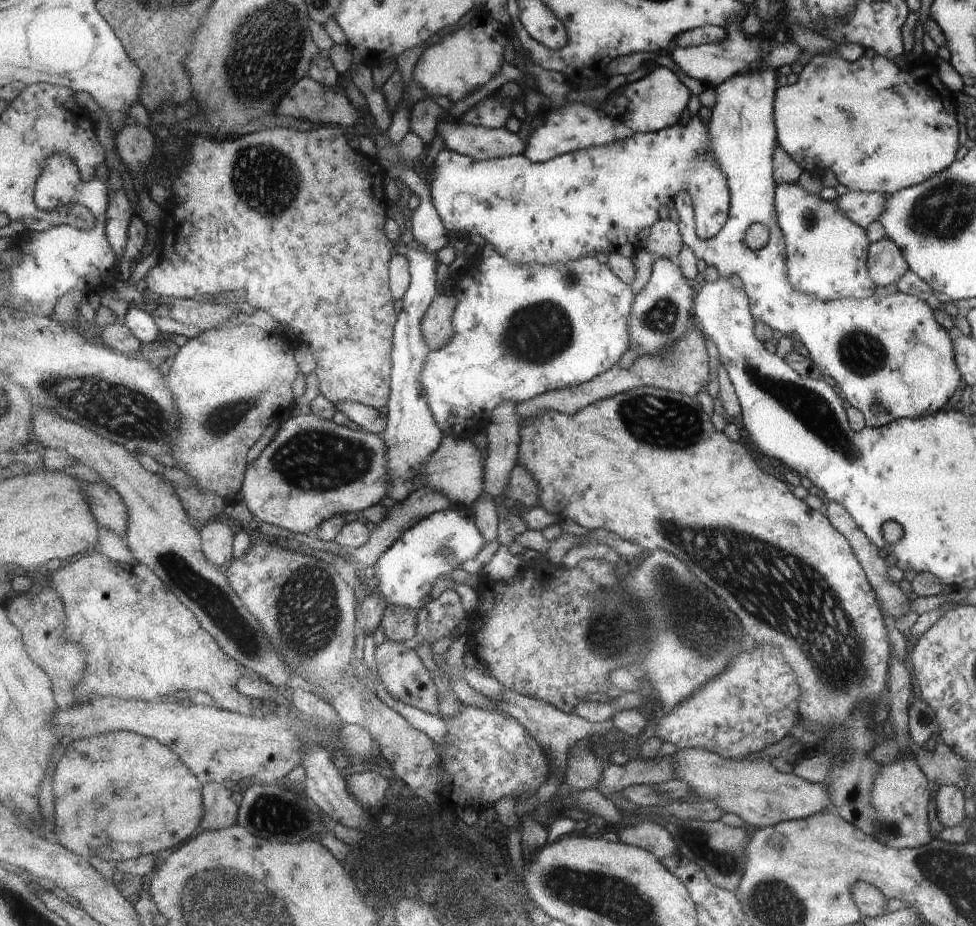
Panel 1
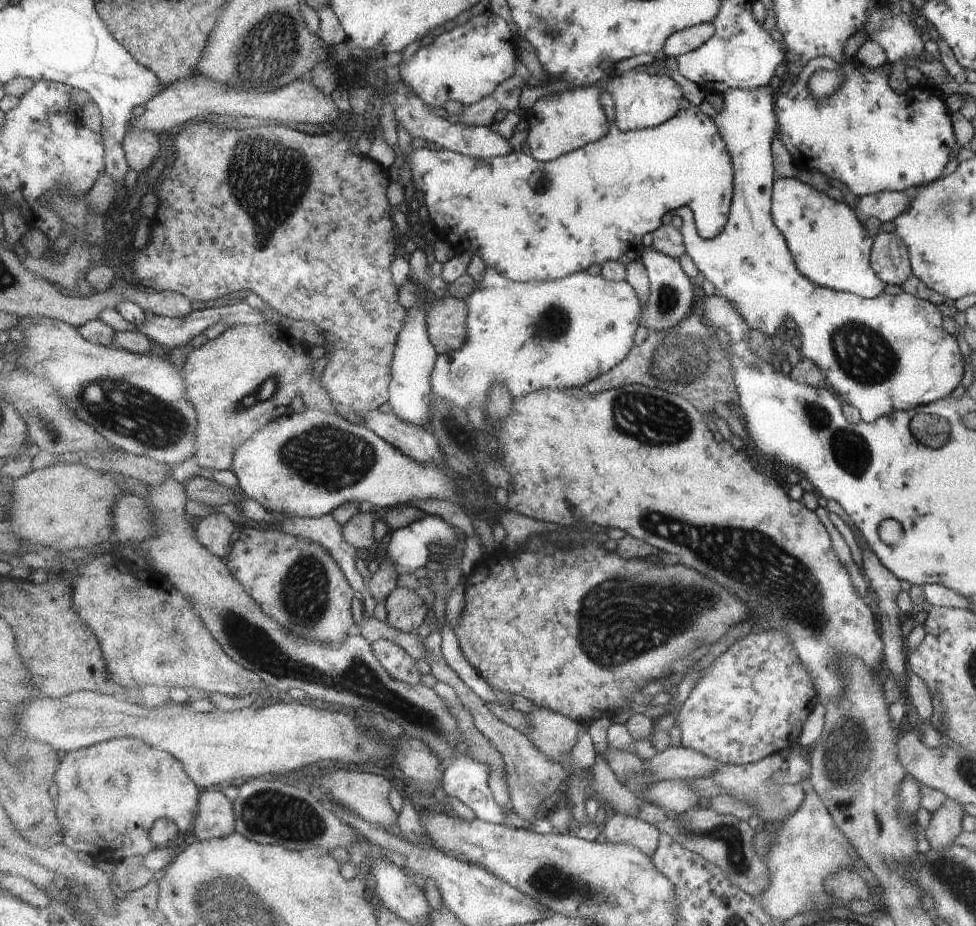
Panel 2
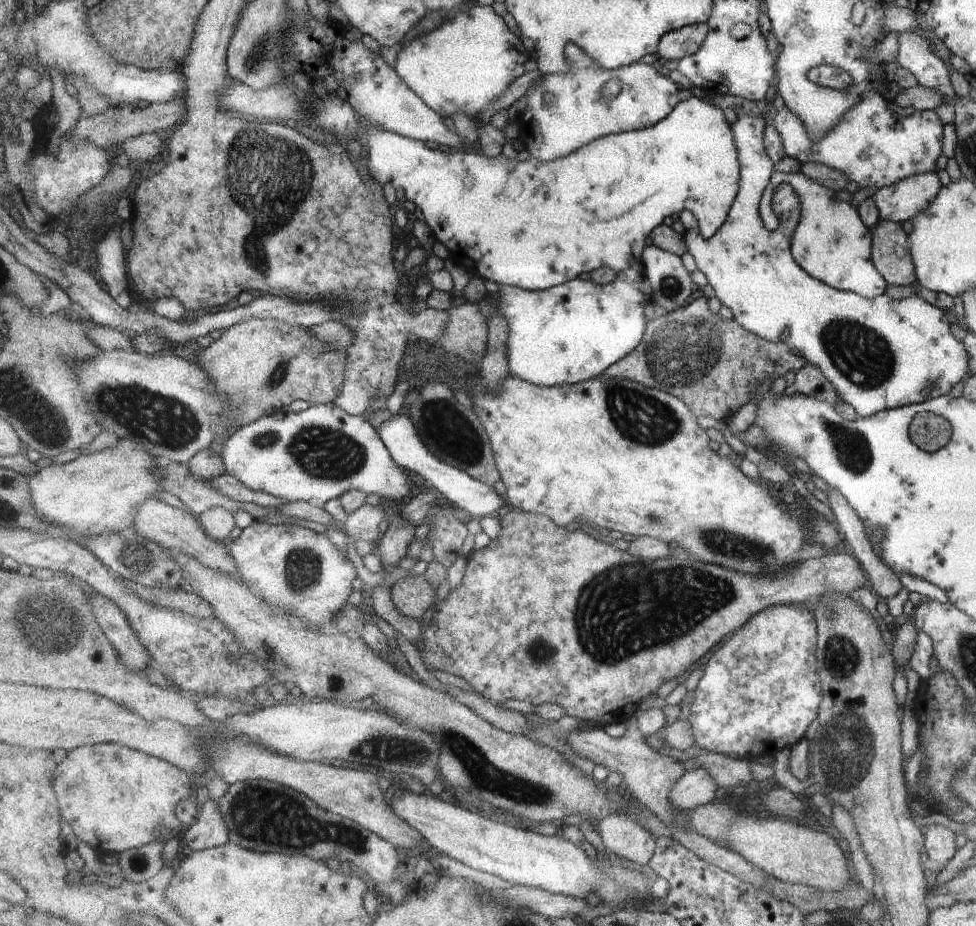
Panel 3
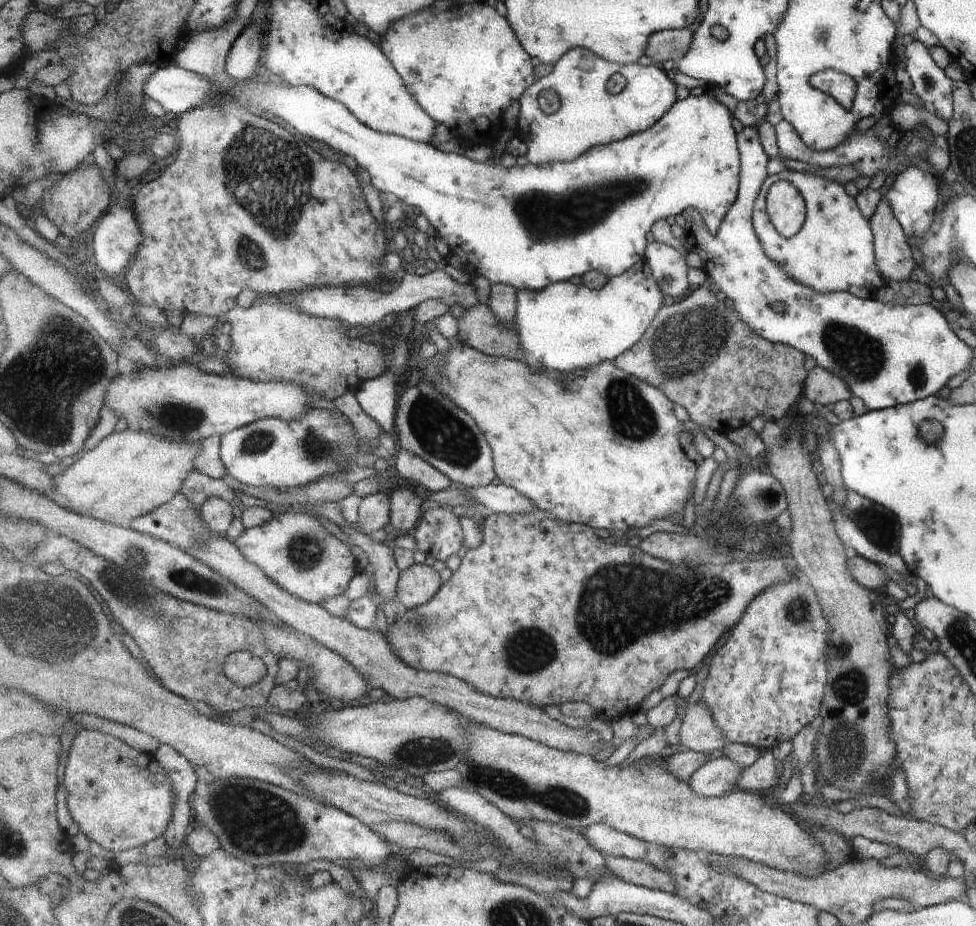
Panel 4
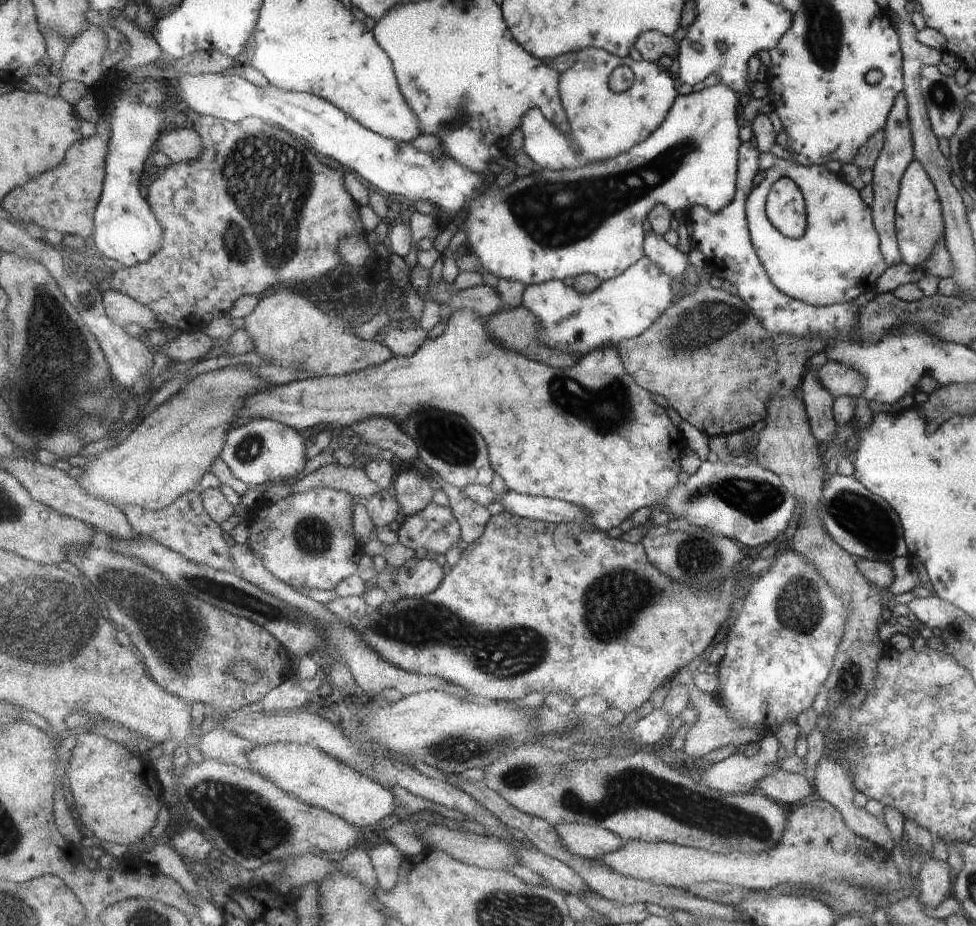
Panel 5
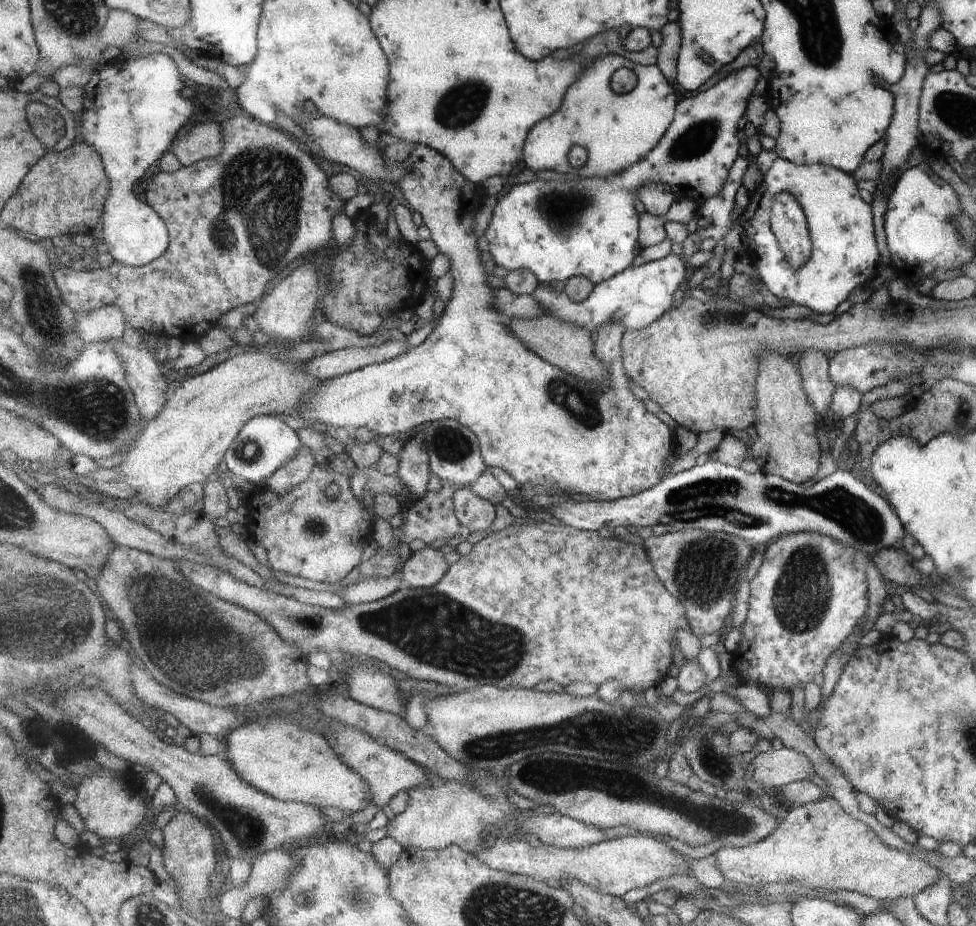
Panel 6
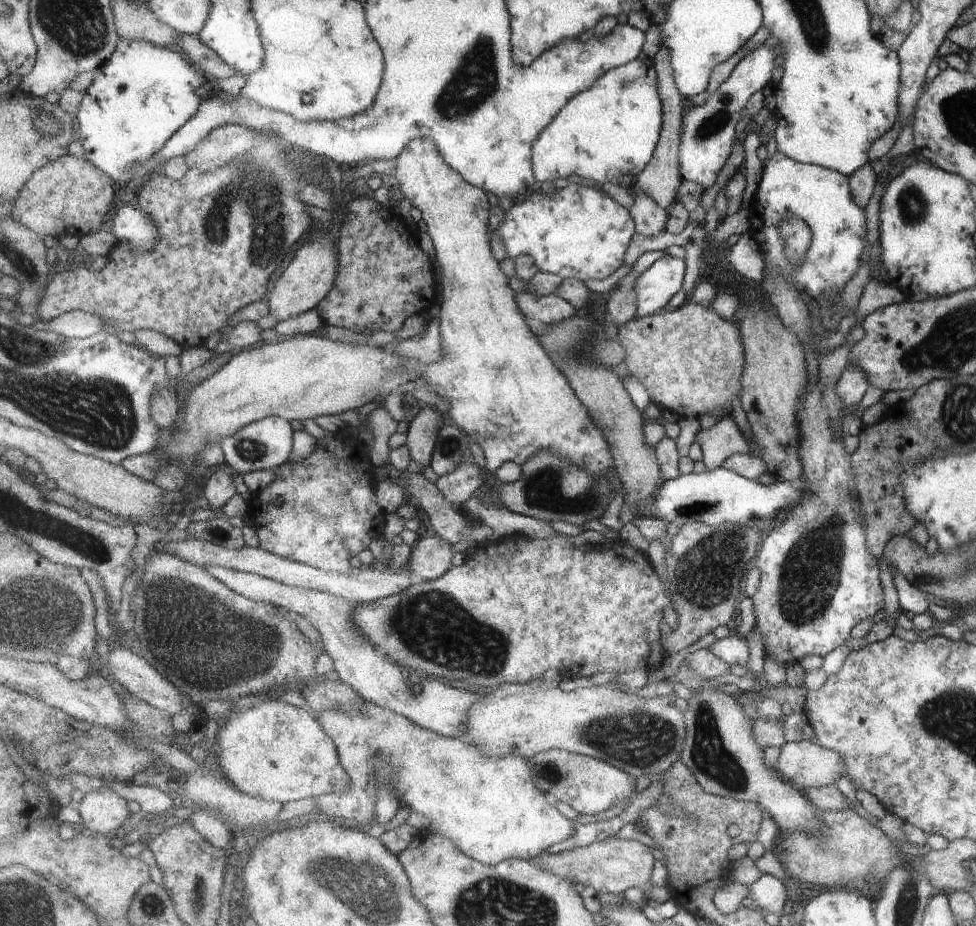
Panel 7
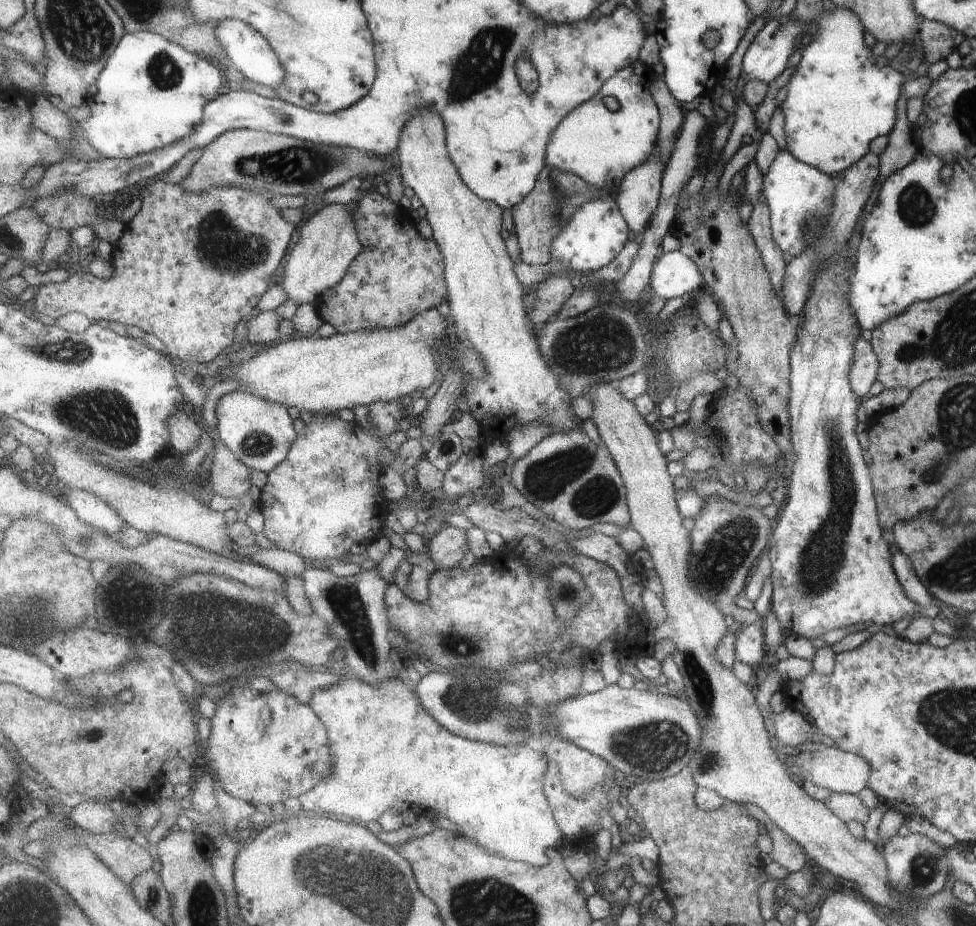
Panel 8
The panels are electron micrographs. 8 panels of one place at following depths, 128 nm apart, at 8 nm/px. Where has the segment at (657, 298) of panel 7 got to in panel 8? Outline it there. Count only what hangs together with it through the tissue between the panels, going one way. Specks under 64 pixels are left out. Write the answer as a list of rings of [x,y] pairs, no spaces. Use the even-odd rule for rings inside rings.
[[[680,250],[661,254],[652,274],[650,286],[653,292],[648,295],[659,296],[663,300],[679,298],[703,287],[696,262]]]

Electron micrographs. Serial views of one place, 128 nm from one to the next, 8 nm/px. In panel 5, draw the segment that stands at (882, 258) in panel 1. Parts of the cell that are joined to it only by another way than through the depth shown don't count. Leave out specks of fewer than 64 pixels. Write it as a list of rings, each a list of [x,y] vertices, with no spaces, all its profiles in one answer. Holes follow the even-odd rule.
[[[900,91],[893,101],[890,111],[887,113],[885,124],[883,125],[883,144],[878,157],[872,166],[872,186],[873,198],[870,204],[870,214],[873,228],[877,232],[878,246],[881,256],[887,267],[901,262],[897,243],[895,242],[895,231],[893,228],[893,216],[895,200],[898,194],[898,184],[907,165],[914,159],[912,154],[911,136],[909,132],[909,122],[907,122],[907,102],[905,96]]]

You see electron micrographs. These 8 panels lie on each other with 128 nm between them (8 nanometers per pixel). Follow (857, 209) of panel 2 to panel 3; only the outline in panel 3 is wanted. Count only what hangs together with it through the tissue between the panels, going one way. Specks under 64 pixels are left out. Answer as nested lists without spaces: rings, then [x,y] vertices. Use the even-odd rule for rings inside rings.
[[[925,172],[903,178],[893,186],[881,187],[871,198],[880,218],[906,226],[933,202],[939,187],[937,174]]]

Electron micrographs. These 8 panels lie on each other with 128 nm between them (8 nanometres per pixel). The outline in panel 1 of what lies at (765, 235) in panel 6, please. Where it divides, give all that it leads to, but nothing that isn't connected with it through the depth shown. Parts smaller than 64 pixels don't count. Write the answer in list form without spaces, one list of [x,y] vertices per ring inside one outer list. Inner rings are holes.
[[[777,184],[774,188],[773,206],[777,224],[781,229],[785,242],[785,268],[789,284],[803,292],[805,296],[813,296],[819,302],[839,300],[839,298],[869,298],[875,294],[875,284],[867,276],[866,258],[870,245],[865,231],[853,224],[834,201],[823,200],[818,195],[805,192],[797,184]]]

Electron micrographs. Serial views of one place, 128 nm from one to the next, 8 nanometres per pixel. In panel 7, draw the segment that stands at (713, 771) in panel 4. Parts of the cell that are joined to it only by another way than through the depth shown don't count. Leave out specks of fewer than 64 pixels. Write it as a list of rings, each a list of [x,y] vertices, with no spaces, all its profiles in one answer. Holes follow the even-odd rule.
[[[792,741],[779,748],[779,756],[771,766],[783,782],[789,782],[796,788],[819,788],[833,785],[845,773],[841,758],[832,750],[821,748],[809,741]]]

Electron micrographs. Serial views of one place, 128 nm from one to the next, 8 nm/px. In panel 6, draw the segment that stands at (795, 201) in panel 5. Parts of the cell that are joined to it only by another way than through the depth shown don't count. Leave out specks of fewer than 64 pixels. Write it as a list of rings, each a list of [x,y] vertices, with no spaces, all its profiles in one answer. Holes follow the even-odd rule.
[[[777,191],[772,199],[769,226],[787,264],[797,270],[809,258],[810,236],[803,210],[791,194]]]

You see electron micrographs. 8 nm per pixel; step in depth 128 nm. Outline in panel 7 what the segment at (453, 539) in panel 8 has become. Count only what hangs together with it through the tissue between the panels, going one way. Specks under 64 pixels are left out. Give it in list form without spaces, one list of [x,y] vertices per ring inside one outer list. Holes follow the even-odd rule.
[[[439,534],[422,538],[411,549],[411,557],[406,568],[423,576],[425,581],[433,581],[445,576],[454,566],[451,564],[453,538],[445,539]]]

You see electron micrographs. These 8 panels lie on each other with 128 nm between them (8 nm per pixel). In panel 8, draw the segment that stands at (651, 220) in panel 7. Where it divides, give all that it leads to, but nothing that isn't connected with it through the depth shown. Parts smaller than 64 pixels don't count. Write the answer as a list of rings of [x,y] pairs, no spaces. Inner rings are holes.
[[[659,146],[647,162],[633,168],[620,186],[616,198],[632,233],[643,234],[660,204],[666,165],[659,156]]]

